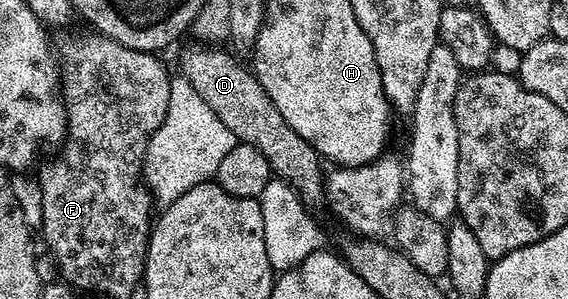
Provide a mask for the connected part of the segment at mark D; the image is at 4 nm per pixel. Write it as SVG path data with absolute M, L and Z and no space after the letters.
M190 43L190 48L181 52L180 75L215 110L219 122L231 130L238 142L255 146L263 158L267 158L269 171L274 177L286 180L296 190L298 196L306 202L321 200L325 194L326 173L321 173L322 157L291 126L287 126L287 118L279 114L279 106L271 102L267 90L248 67L245 68L236 60L238 57L232 51L224 52L221 46L202 46L200 43Z

